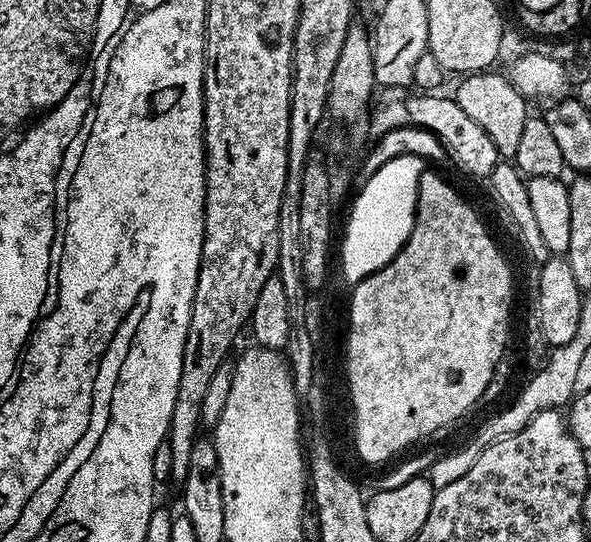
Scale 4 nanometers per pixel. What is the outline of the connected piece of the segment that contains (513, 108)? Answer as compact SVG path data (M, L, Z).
M479 72L465 75L459 81L462 83L452 91L452 97L475 124L480 124L480 128L484 128L484 132L488 132L488 137L492 139L492 144L496 144L499 155L503 159L513 160L528 117L528 111L526 111L528 99L510 83L509 77L505 73L494 73Z

